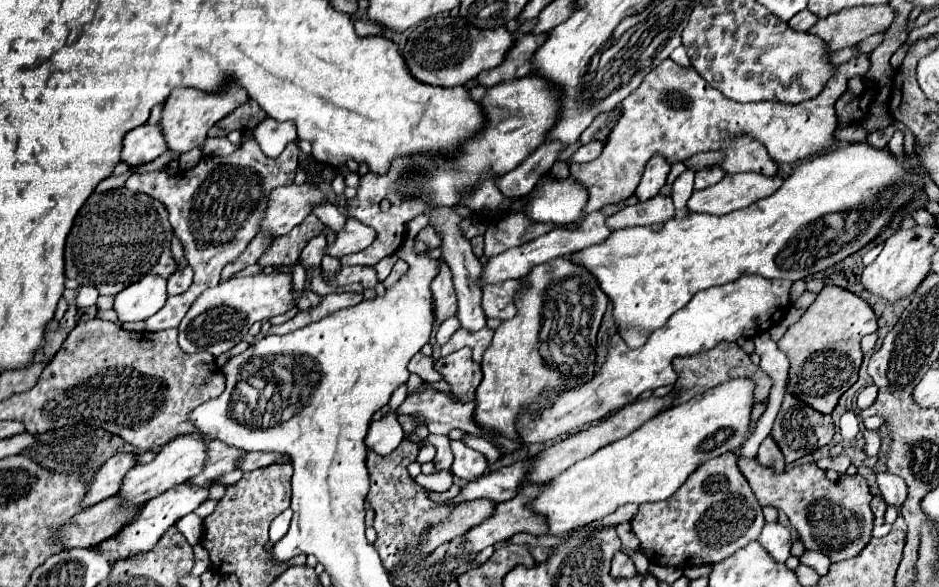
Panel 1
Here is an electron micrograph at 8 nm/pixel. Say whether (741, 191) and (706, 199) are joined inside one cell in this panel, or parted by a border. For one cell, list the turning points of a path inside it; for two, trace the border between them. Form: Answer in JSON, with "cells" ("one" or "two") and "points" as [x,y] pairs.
{"cells":"one","points":[[724,191]]}

